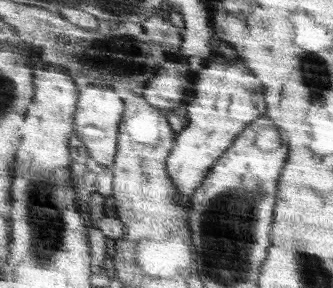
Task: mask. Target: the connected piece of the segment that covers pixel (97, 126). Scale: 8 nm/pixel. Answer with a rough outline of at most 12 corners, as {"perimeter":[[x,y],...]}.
{"perimeter":[[90,85],[77,134],[94,159],[113,166],[127,111],[126,91]]}

